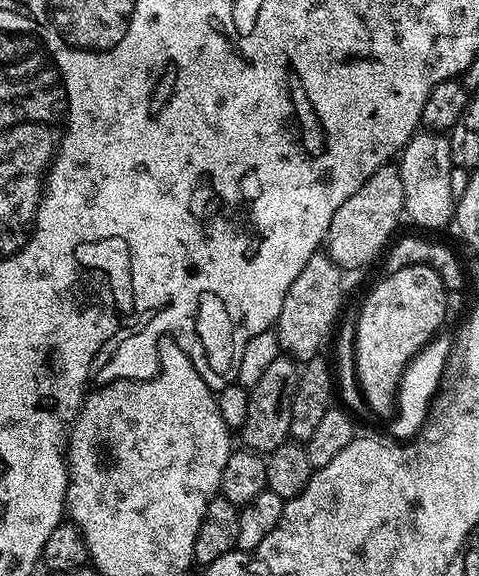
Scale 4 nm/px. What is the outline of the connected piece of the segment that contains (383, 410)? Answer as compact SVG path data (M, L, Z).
M427 265L407 266L402 270L395 271L388 275L383 276L381 282L374 287L369 293L369 298L365 301L365 306L361 309L361 314L357 317L357 342L353 345L353 365L357 368L357 385L361 388L361 393L365 396L365 401L369 404L369 409L377 417L386 417L386 419L392 418L397 412L397 389L400 386L400 379L404 373L404 369L408 367L408 363L429 341L432 341L436 337L441 328L440 325L446 324L445 317L445 300L446 289L443 285L443 280L439 279L439 275Z

